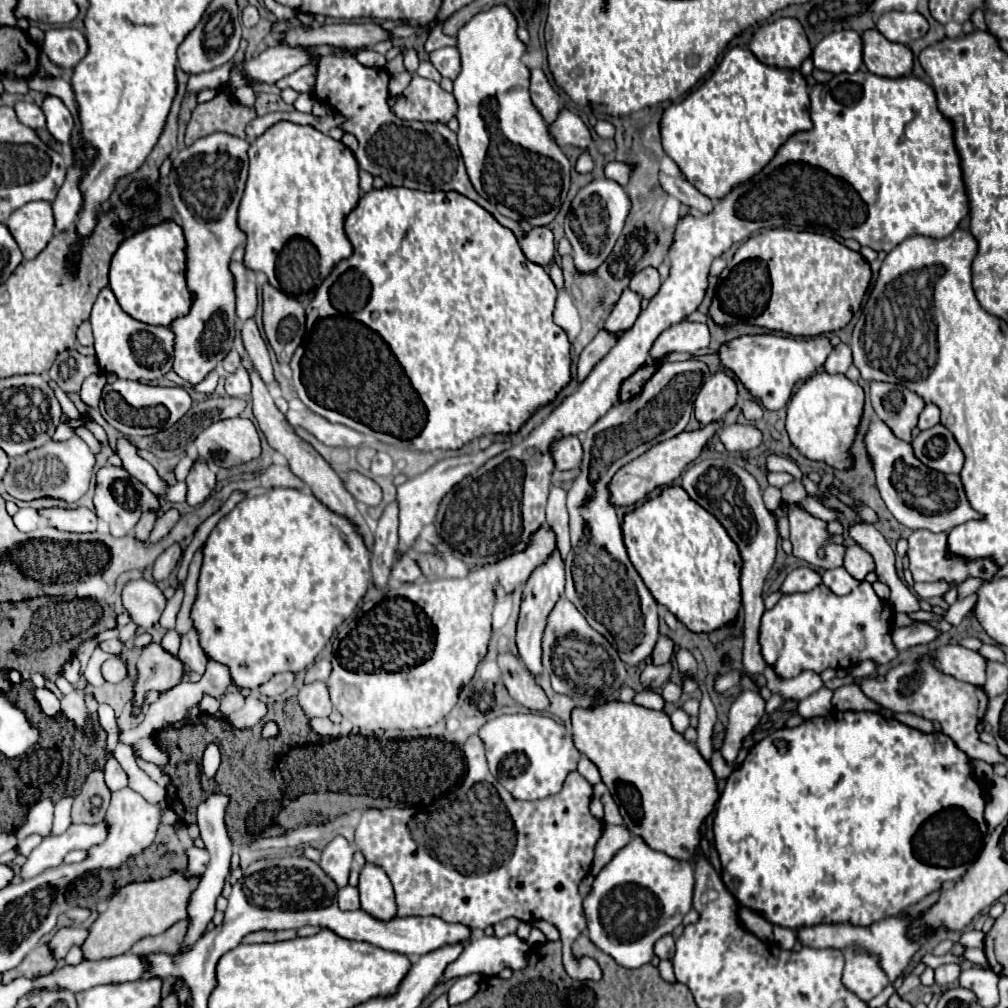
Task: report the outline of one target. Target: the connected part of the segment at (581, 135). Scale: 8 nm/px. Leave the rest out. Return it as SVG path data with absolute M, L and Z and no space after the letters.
M568 109L560 111L556 123L552 125L552 137L558 145L574 145L580 149L588 149L594 143L584 121Z

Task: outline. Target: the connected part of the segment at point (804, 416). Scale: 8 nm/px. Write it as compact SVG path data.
M818 371L792 395L786 415L786 431L792 445L810 461L822 461L832 469L848 471L854 465L850 453L864 413L864 391L844 375Z

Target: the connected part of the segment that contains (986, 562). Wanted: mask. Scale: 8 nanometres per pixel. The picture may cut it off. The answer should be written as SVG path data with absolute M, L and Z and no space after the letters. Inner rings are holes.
M930 531L910 533L908 559L910 559L910 571L914 581L946 581L952 587L952 585L960 585L968 577L978 577L984 583L990 583L1000 571L1000 565L992 563L992 559L972 559L972 563L964 563L964 559L948 559L946 541L948 541L946 533L930 533Z

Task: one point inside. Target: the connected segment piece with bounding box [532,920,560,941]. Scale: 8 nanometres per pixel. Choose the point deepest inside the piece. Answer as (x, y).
(551, 933)

